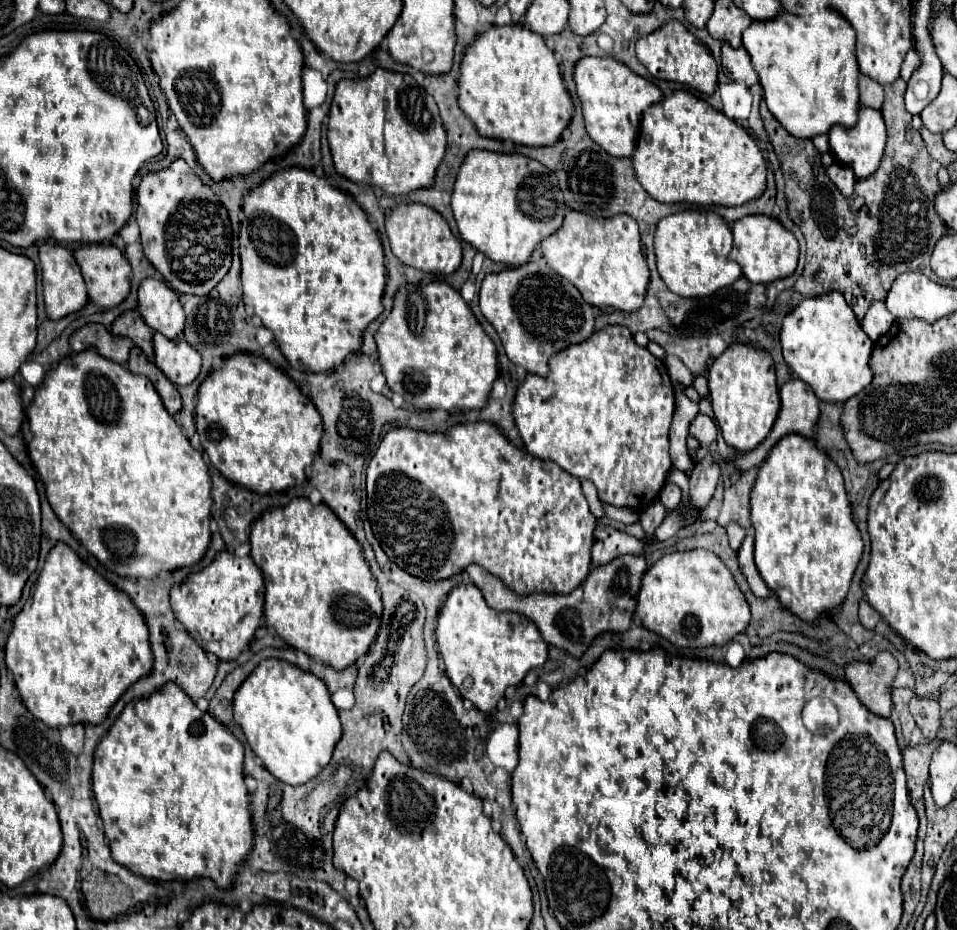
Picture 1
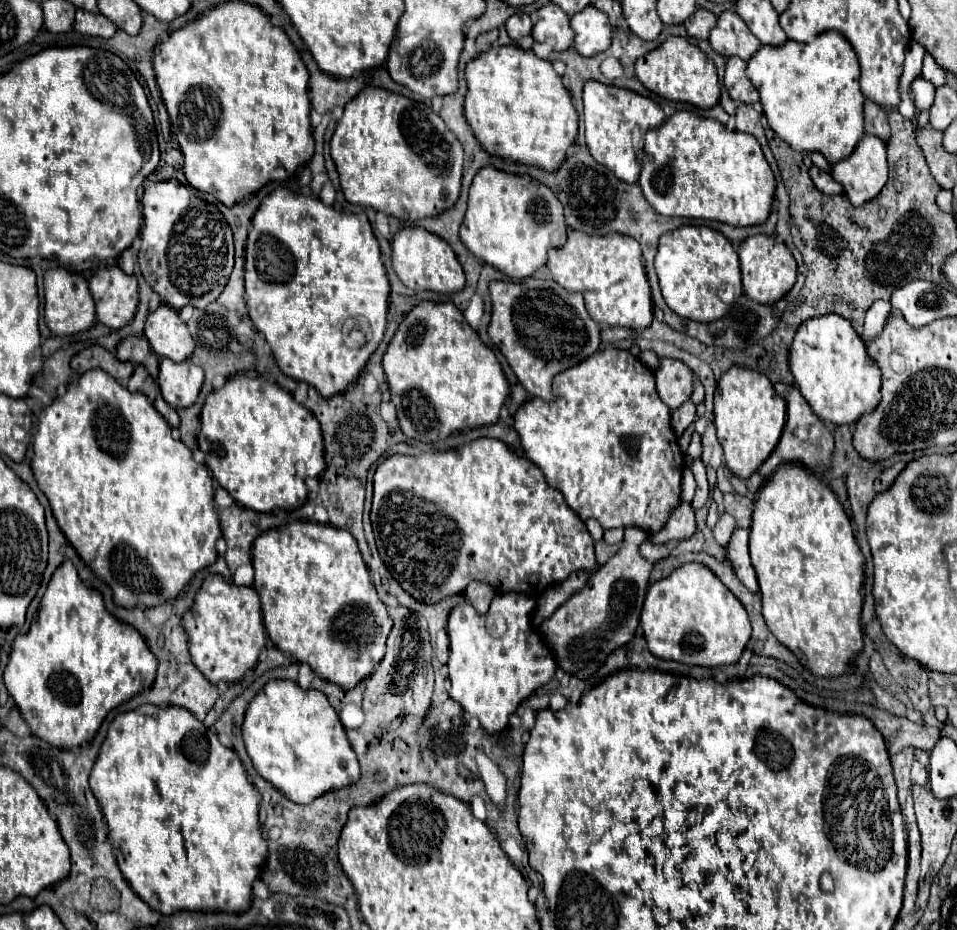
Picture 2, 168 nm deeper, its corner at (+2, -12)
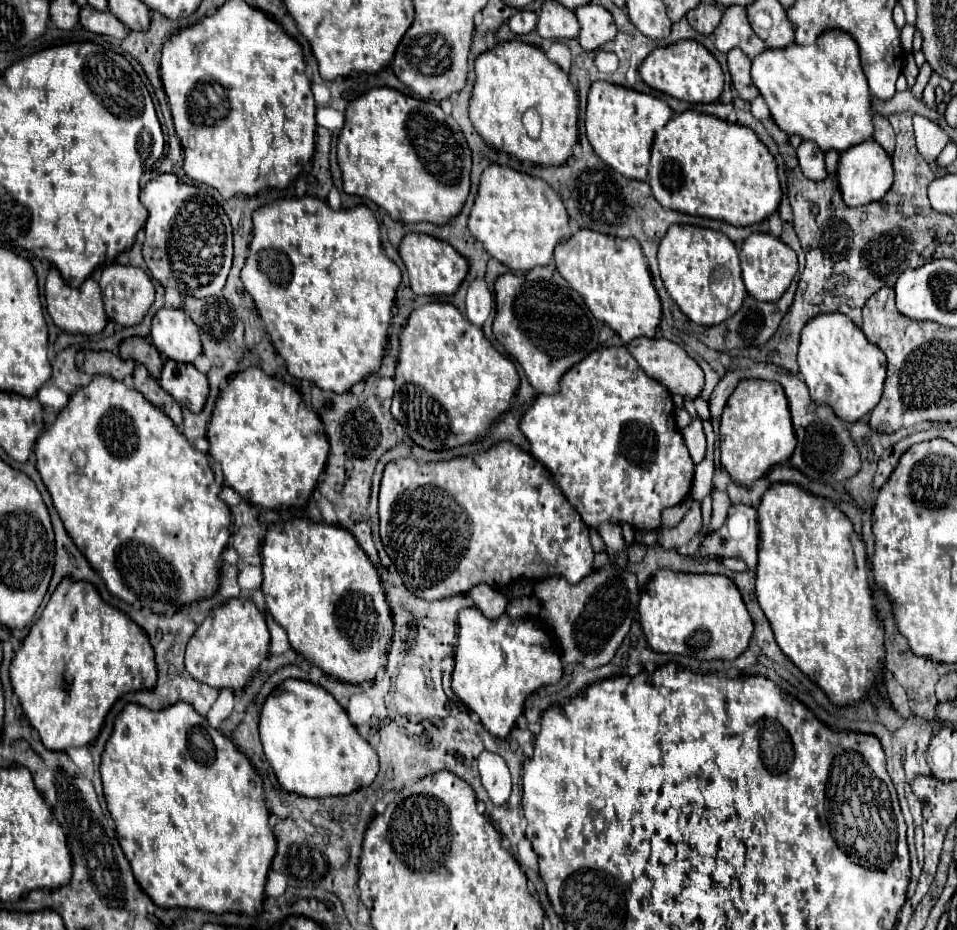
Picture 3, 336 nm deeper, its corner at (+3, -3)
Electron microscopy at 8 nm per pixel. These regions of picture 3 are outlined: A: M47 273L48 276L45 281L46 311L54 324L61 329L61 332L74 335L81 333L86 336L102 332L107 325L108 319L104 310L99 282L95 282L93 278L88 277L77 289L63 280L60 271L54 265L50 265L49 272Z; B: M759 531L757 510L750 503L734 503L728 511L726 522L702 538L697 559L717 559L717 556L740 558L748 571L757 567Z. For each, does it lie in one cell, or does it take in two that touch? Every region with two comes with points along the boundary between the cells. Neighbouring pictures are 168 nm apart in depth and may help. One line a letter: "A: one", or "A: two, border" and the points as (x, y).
A: one
B: one

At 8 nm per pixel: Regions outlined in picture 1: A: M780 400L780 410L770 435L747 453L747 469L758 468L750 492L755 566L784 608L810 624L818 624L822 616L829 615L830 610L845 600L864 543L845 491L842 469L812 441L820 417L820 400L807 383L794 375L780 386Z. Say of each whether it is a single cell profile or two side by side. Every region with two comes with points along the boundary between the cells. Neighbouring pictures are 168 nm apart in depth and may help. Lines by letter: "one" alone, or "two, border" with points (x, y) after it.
A: two, border (811, 440), (797, 432), (785, 434), (768, 451), (757, 467)

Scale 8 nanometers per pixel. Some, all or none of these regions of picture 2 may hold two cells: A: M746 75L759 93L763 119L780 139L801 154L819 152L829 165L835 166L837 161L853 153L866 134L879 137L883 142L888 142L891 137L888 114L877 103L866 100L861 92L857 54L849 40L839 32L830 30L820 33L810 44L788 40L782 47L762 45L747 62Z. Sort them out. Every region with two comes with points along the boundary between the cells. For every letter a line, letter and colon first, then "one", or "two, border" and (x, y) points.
A: two, border (865, 99), (863, 103), (863, 127), (866, 133)

